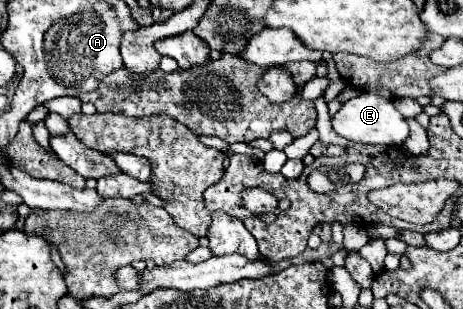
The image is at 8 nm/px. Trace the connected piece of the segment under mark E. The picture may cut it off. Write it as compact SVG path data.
M361 93L335 113L331 125L339 137L355 143L371 143L371 145L401 145L409 137L409 127L403 115L393 107L393 103L377 93Z

